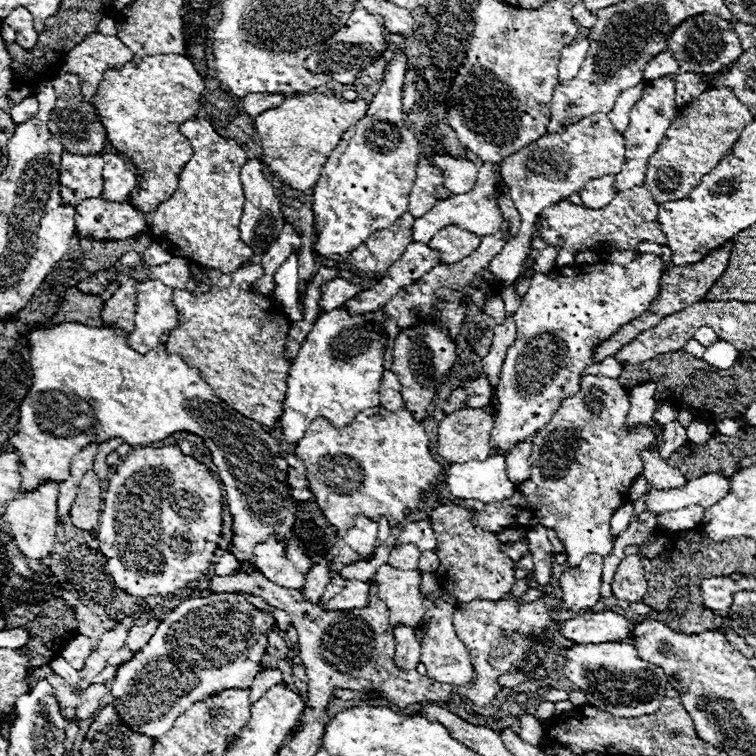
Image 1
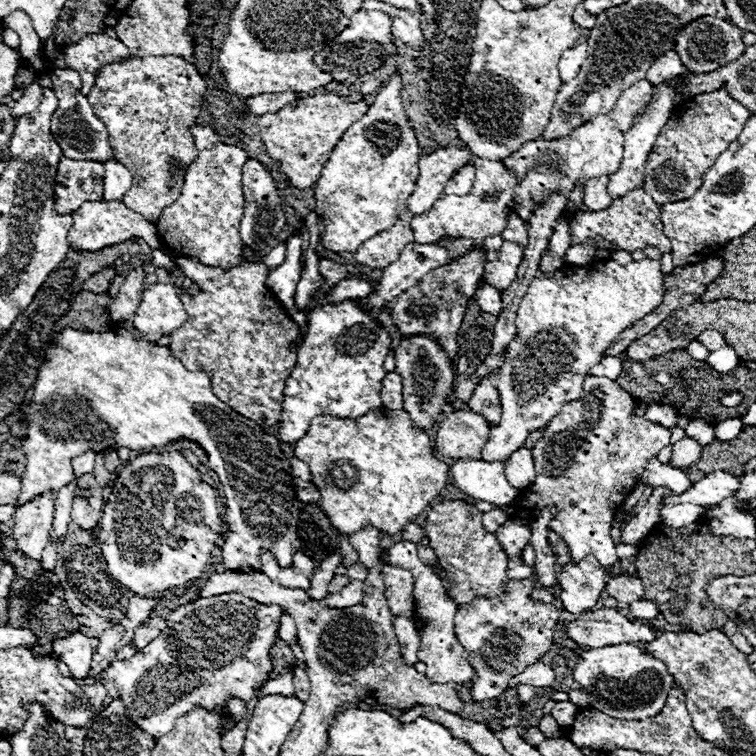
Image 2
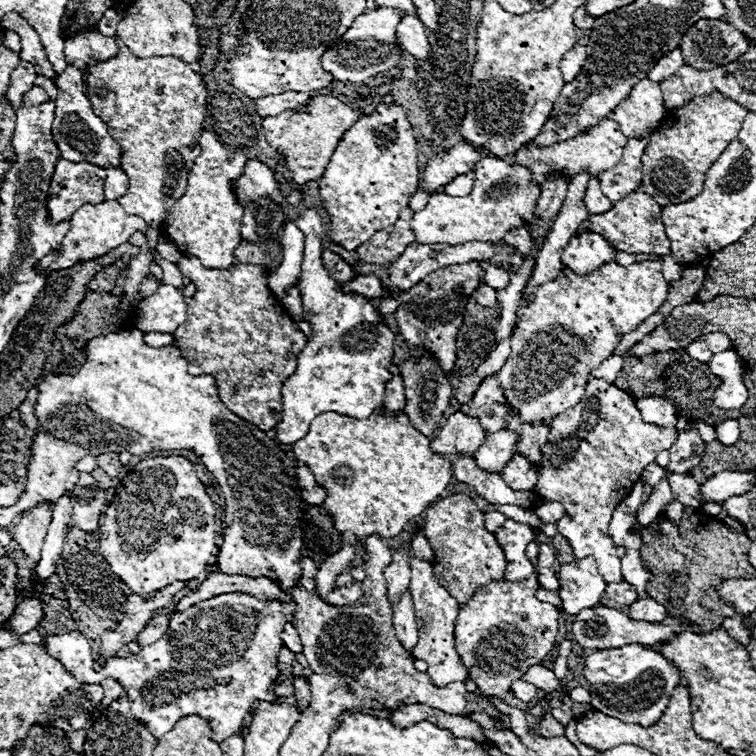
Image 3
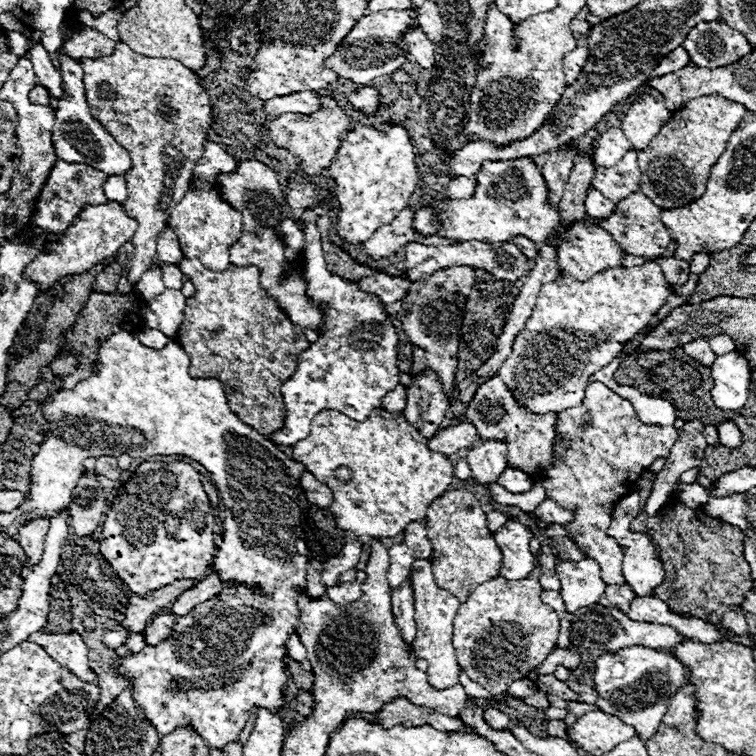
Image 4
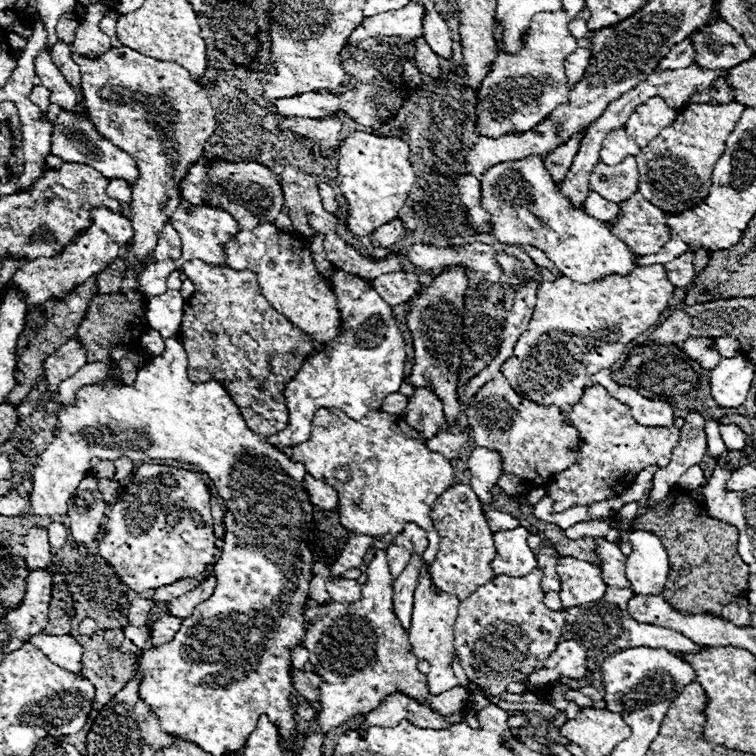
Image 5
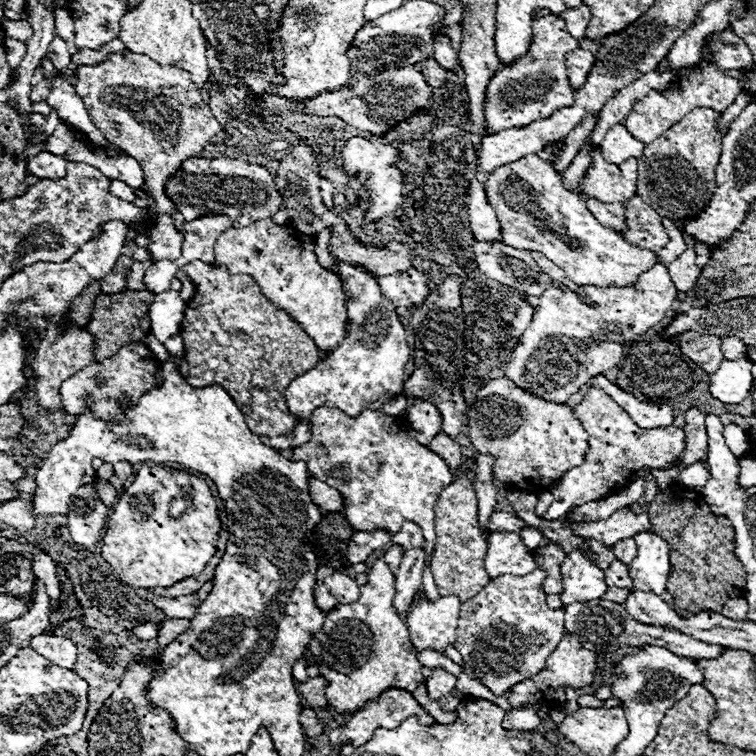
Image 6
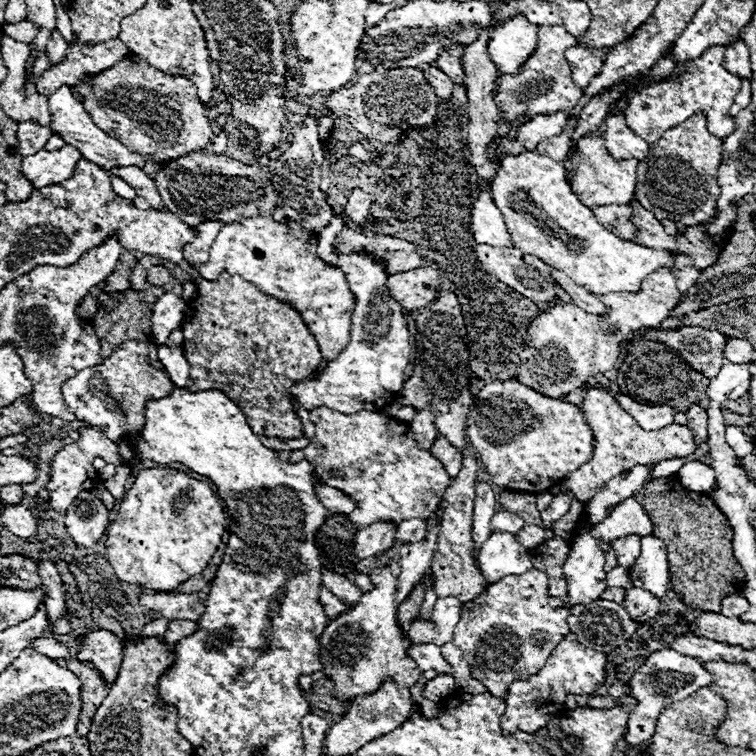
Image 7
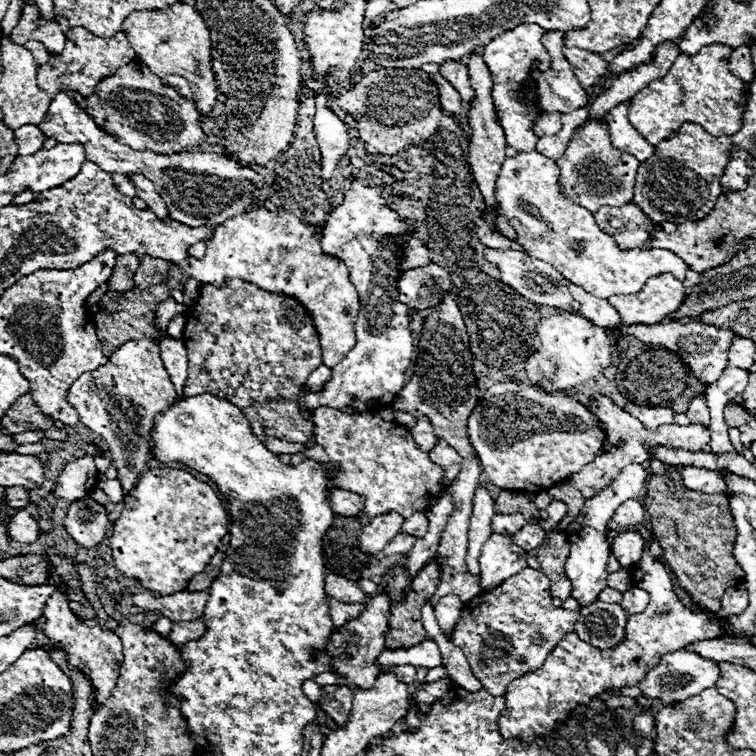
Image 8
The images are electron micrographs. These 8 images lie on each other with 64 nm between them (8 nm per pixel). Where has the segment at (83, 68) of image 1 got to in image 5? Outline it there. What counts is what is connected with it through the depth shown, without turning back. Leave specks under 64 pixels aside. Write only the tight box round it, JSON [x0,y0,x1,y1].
[70,2,116,56]

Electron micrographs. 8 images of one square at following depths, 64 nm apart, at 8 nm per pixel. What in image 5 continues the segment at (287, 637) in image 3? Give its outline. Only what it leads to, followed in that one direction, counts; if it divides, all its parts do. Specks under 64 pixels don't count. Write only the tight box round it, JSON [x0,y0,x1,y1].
[290,646,308,670]

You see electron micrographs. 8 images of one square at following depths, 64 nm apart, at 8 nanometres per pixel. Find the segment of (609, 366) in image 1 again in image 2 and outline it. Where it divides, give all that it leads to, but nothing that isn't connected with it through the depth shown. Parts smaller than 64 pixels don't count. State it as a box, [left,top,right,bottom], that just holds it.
[590,356,622,380]

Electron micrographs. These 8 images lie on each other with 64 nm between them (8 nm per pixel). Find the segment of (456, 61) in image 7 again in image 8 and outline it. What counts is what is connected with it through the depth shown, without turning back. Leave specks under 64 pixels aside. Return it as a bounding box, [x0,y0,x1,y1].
[440,62,472,102]

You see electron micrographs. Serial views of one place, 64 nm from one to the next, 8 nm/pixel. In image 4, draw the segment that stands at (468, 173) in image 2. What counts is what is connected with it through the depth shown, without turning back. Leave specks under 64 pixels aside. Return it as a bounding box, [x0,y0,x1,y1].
[448,176,476,198]

